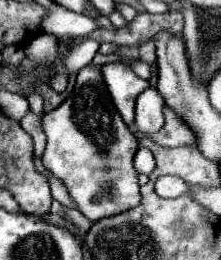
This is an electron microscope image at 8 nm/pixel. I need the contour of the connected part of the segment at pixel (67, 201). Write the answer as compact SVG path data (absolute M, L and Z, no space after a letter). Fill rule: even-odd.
M48 174L48 182L54 200L60 202L62 205L68 208L76 208L74 200L70 198L66 187L57 177L52 176L52 174Z

